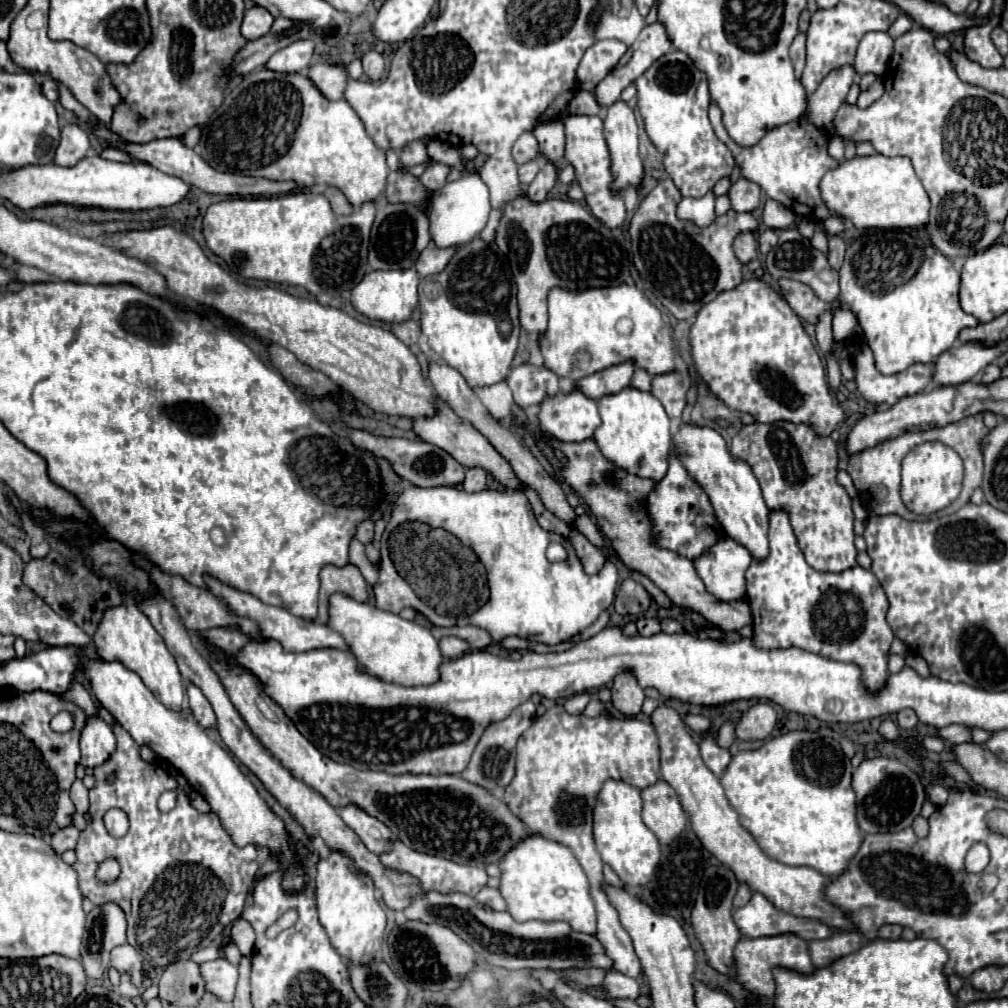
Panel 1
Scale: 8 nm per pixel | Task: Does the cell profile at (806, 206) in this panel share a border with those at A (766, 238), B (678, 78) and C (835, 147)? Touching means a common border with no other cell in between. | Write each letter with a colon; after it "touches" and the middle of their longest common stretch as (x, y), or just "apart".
A: apart
B: touches (717, 136)
C: touches (828, 153)

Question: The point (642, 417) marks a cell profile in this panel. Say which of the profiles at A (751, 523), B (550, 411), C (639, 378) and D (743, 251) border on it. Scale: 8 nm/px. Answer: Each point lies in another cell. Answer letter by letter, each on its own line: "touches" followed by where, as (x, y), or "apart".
A: touches (670, 443)
B: touches (599, 417)
C: touches (639, 389)
D: apart

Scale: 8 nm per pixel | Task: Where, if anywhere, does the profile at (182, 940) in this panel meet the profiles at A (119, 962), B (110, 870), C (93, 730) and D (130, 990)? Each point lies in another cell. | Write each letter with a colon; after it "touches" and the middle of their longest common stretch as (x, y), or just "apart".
A: touches (138, 952)
B: touches (99, 866)
C: touches (112, 751)
D: apart

